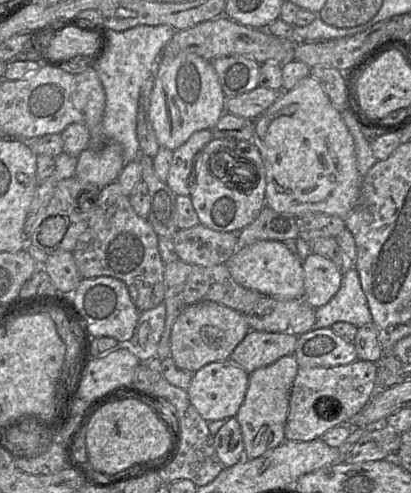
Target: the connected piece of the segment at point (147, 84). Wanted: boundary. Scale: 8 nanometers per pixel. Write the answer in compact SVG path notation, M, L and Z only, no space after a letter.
M154 76L147 78L141 85L138 98L136 136L140 154L154 158L159 151L159 144L150 121L150 95L154 86Z

